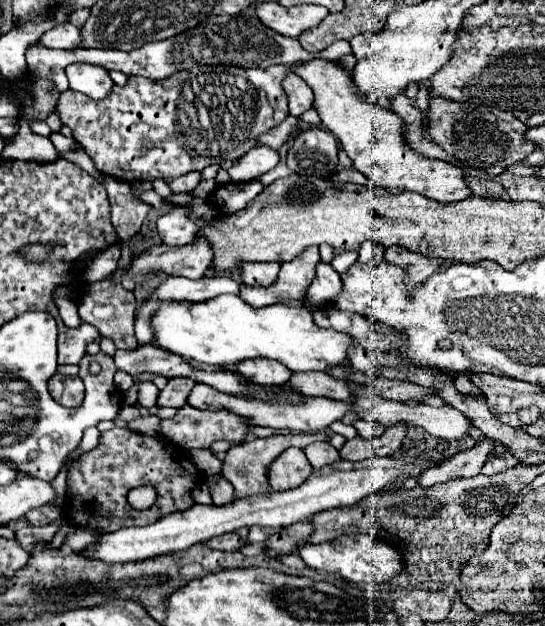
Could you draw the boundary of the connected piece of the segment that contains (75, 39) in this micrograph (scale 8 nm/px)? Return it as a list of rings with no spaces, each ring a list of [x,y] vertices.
[[[61,23],[61,25],[55,25],[53,29],[45,31],[37,43],[43,47],[49,47],[49,49],[71,49],[73,45],[81,43],[81,37],[79,37],[77,27],[73,27],[71,23]]]

